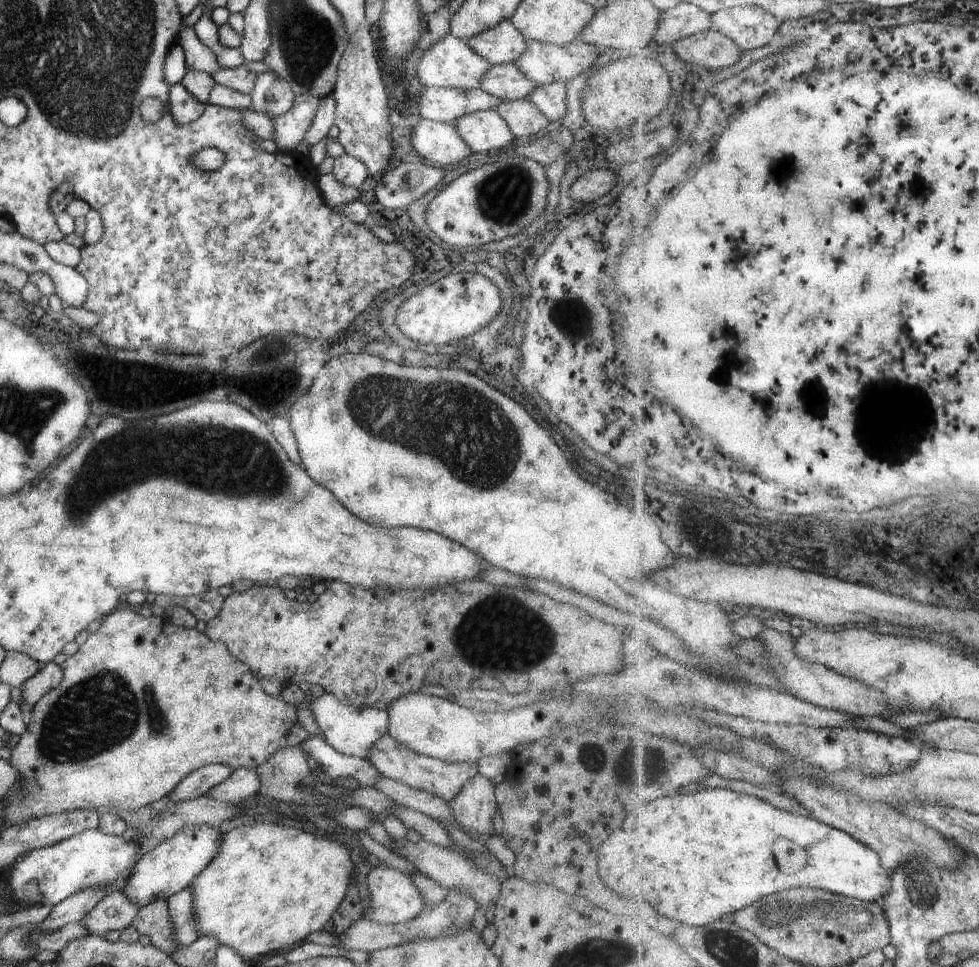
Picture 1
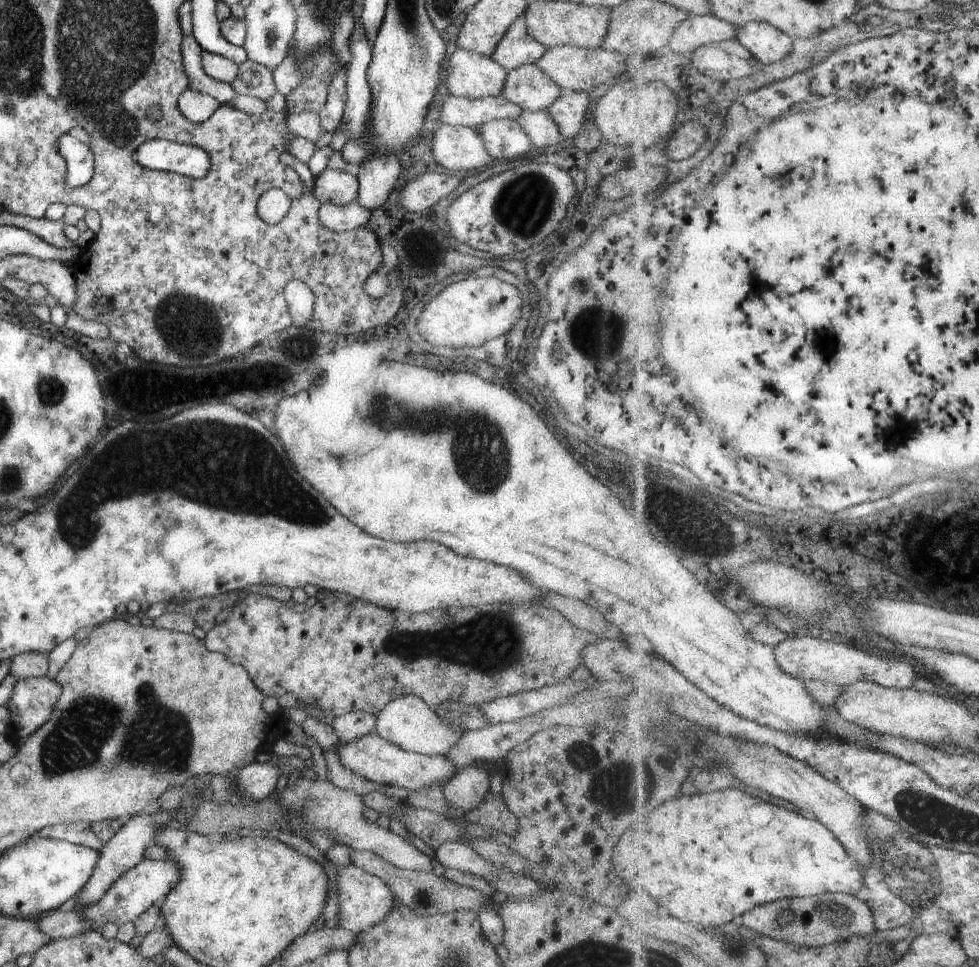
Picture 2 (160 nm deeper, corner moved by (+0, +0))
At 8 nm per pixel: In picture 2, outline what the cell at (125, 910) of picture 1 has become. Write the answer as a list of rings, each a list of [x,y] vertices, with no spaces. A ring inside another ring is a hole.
[[[53,909],[51,914],[43,916],[36,923],[37,928],[50,939],[62,939],[75,936],[83,931],[95,930],[75,910],[64,912]]]

